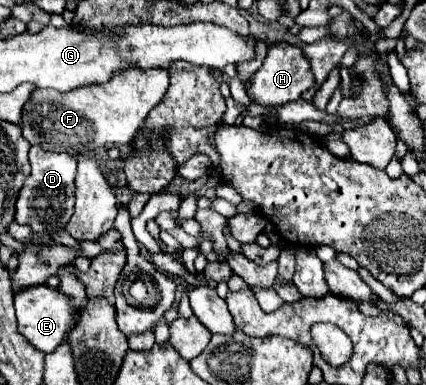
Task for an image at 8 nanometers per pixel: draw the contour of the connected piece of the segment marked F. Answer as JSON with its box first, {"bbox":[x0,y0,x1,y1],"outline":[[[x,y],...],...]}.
{"bbox":[21,68,169,156],"outline":[[[163,68],[129,70],[129,74],[117,74],[113,82],[105,86],[81,86],[69,92],[35,88],[21,112],[21,130],[31,144],[39,144],[51,152],[67,152],[71,156],[93,152],[97,148],[115,144],[129,144],[143,120],[153,110],[169,86],[169,74]]]}

